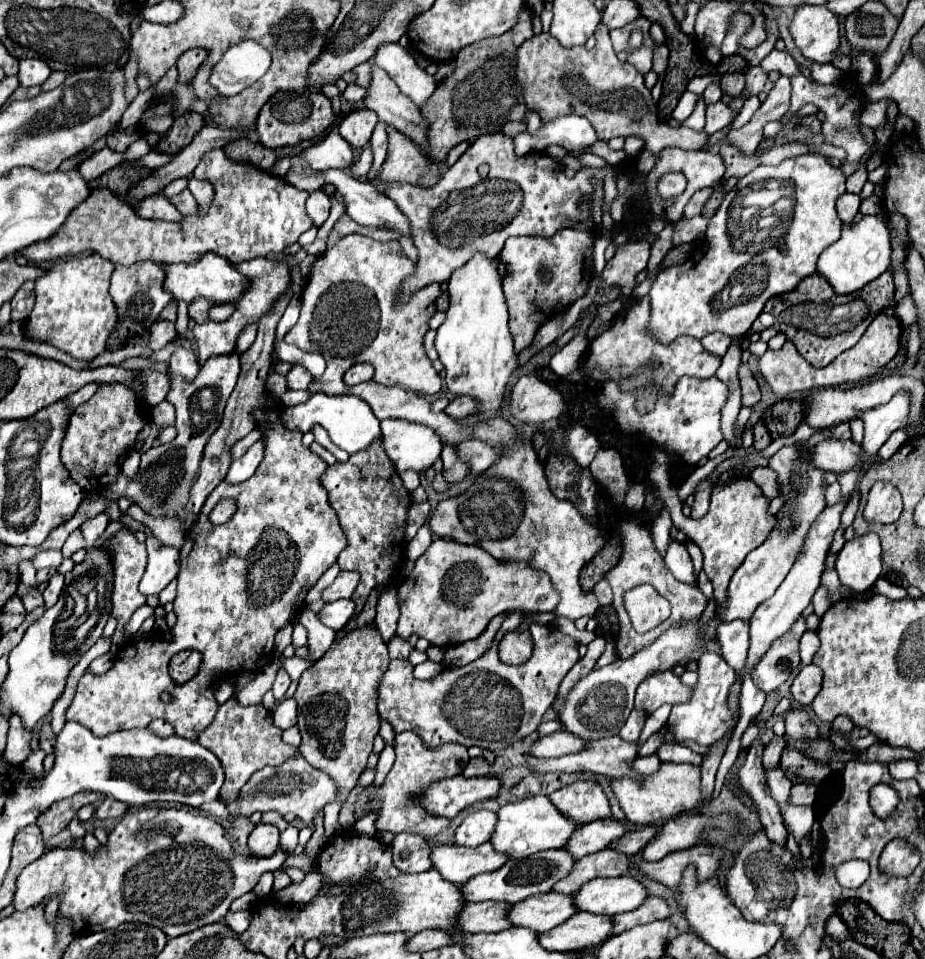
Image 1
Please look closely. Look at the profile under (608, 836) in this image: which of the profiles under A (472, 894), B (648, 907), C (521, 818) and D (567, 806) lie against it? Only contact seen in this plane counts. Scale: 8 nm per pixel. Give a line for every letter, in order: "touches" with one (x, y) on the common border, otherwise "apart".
A: touches (570, 853)
B: apart
C: touches (572, 834)
D: touches (596, 820)

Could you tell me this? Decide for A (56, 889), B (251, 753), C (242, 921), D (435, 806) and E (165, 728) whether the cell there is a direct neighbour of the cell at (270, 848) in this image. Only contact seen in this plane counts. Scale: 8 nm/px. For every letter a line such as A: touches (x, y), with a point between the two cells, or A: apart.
A: touches (266, 856)
B: apart
C: apart
D: apart
E: apart

